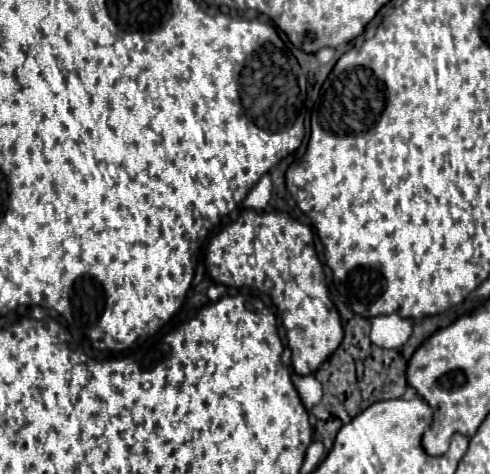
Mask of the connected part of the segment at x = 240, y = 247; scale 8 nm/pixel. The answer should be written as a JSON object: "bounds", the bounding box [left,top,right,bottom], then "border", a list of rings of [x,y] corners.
{"bounds":[206,208,344,376],"border":[[[240,208],[238,216],[210,238],[206,248],[206,270],[216,284],[228,288],[258,288],[272,298],[286,328],[296,374],[304,376],[316,372],[316,368],[340,346],[344,330],[340,314],[324,284],[322,262],[318,280],[314,232],[288,214]]]}

